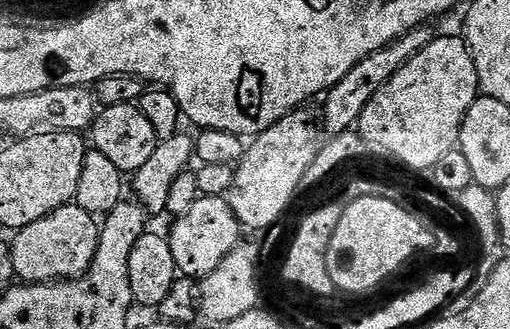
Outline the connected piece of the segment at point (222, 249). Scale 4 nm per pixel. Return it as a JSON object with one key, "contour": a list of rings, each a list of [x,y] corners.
{"contour":[[[201,196],[190,212],[179,215],[172,226],[172,234],[167,235],[170,252],[174,252],[174,264],[183,277],[202,280],[230,256],[241,245],[242,227],[238,216],[230,208],[227,197]]]}

